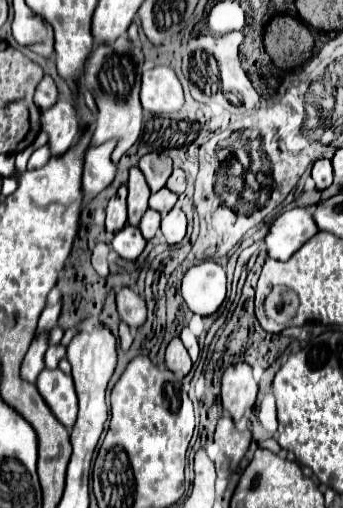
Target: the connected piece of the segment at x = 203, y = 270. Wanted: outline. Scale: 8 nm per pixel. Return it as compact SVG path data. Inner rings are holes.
M212 260L196 264L184 274L180 292L194 314L210 316L226 298L226 272Z

